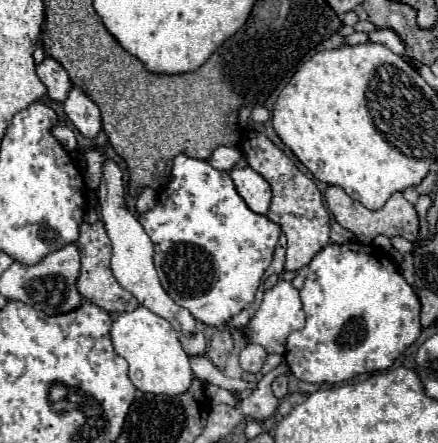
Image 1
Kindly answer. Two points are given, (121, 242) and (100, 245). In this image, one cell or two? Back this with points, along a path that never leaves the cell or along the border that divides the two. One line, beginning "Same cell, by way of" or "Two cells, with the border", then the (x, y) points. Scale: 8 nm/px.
Two cells, with the border (100, 219), (104, 223), (106, 232), (108, 232), (111, 240), (112, 272), (118, 284), (124, 290), (130, 292), (131, 295), (134, 295), (139, 305)

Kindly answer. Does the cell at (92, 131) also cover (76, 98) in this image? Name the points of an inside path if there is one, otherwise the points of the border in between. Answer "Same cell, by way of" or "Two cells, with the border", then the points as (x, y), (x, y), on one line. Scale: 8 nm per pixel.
Same cell, by way of (95, 118), (91, 108)

